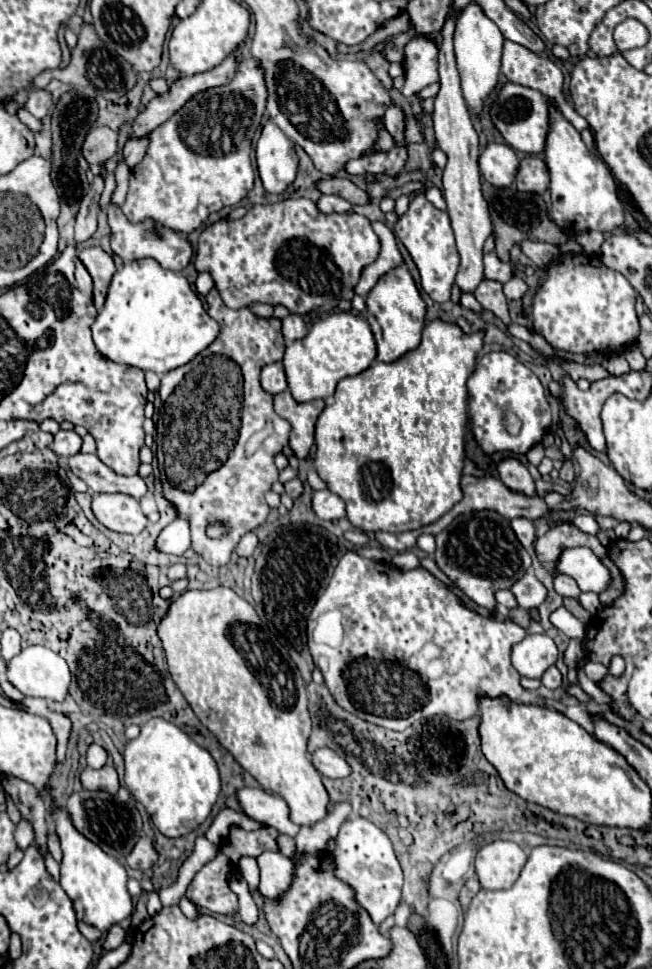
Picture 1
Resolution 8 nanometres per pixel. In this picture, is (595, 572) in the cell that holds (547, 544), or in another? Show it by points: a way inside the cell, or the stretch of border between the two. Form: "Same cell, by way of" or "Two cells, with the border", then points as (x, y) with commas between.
Two cells, with the border (554, 565), (554, 563), (560, 558), (561, 552), (565, 548), (587, 547), (590, 548), (601, 559)

